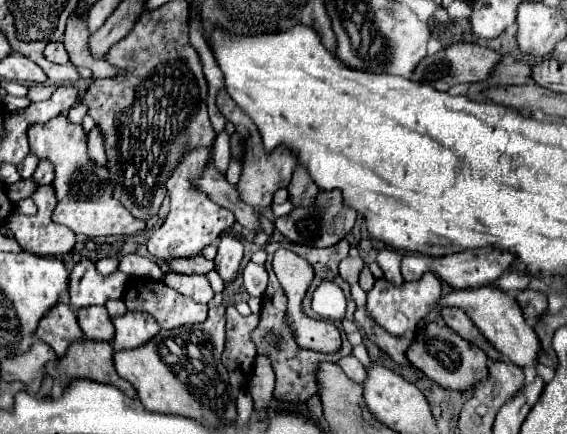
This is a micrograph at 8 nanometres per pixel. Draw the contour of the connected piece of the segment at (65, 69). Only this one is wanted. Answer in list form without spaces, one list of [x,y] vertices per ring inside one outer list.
[[[38,57],[36,63],[42,67],[42,71],[48,75],[48,79],[52,83],[76,83],[80,79],[78,69],[70,63],[70,65],[56,65],[46,61],[46,57]]]

